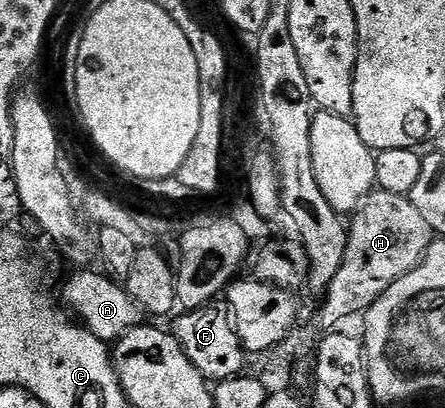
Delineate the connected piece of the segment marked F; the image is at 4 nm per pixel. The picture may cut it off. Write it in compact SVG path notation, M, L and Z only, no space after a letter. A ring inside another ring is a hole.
M214 300L208 306L178 313L173 320L171 332L175 340L179 340L187 360L191 360L191 364L195 364L197 371L210 383L216 384L228 378L236 378L246 369L247 351L239 340L237 328L233 325L228 309L220 301Z

